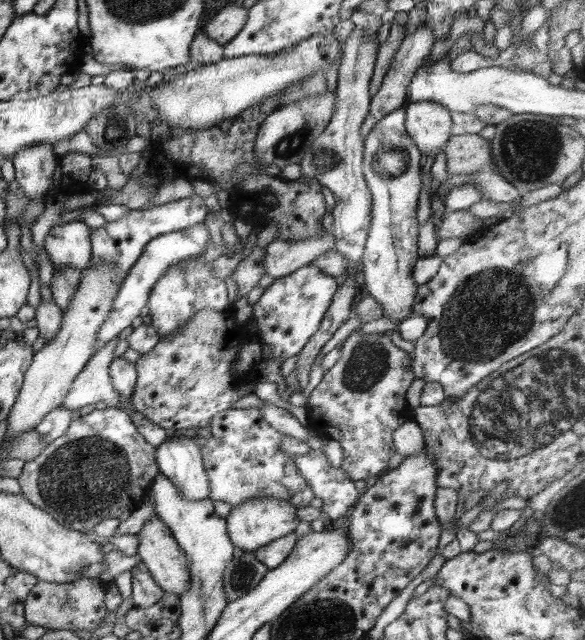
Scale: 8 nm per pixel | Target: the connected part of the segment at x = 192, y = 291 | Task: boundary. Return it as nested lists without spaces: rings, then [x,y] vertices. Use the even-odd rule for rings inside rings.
[[[203,255],[170,266],[164,275],[151,289],[147,304],[151,316],[152,325],[158,330],[160,338],[170,335],[173,331],[188,323],[189,317],[198,310],[213,309],[223,311],[232,308],[227,297],[225,280],[213,275],[211,263],[204,263]]]

